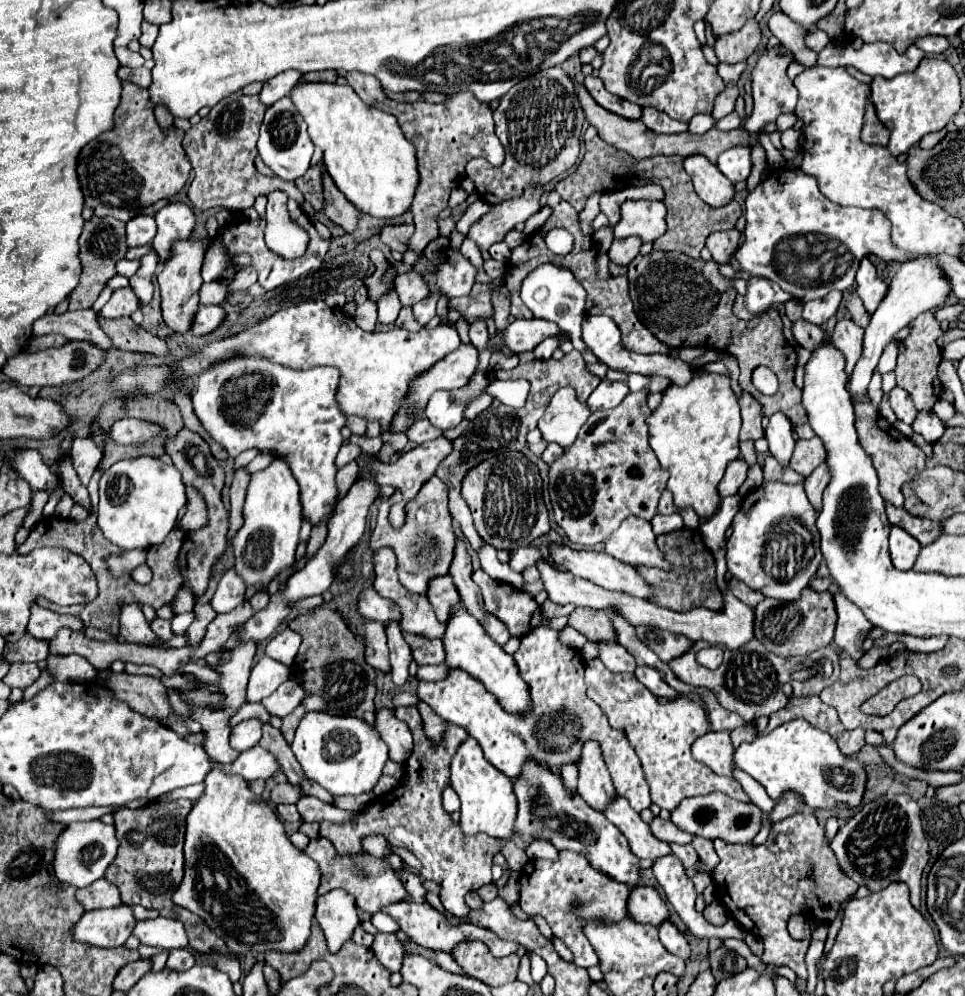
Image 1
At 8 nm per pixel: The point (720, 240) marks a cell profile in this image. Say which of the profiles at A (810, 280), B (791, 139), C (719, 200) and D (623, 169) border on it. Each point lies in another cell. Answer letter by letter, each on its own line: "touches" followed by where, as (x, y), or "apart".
A: touches (738, 245)
B: apart
C: apart
D: touches (717, 231)

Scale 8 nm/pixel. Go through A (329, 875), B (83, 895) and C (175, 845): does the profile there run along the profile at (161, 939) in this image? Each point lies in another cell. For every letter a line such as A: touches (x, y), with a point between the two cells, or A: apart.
A: apart
B: apart
C: touches (181, 923)

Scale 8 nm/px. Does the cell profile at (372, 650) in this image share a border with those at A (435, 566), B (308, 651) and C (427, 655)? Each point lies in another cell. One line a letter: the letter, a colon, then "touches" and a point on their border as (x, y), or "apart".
A: apart
B: touches (365, 654)
C: apart

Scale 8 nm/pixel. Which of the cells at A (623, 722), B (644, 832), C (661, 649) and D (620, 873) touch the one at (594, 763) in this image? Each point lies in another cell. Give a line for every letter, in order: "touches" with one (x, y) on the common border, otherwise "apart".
A: apart
B: touches (610, 803)
C: apart
D: touches (587, 803)

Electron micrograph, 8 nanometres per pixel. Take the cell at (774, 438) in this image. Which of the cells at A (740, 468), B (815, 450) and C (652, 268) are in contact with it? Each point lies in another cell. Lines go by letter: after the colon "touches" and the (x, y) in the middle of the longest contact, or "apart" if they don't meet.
A: apart
B: touches (792, 453)
C: touches (785, 413)

